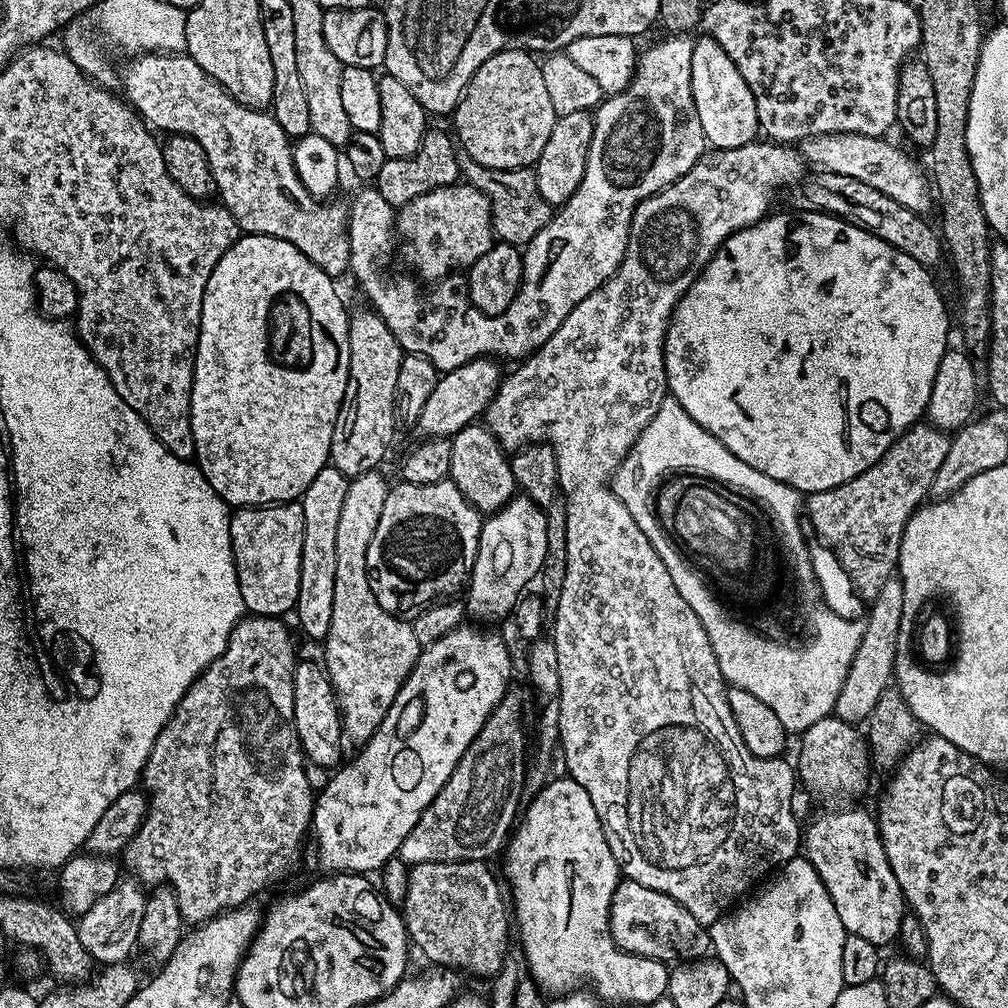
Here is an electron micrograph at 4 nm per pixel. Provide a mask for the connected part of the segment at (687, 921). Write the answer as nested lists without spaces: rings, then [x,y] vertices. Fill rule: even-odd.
[[[627,878],[621,879],[614,890],[608,929],[623,952],[660,960],[669,966],[685,960],[703,960],[712,948],[708,928],[700,924],[698,918],[694,918],[694,914],[686,910],[686,906],[670,898],[670,894],[650,890],[650,886],[642,886],[642,882]]]

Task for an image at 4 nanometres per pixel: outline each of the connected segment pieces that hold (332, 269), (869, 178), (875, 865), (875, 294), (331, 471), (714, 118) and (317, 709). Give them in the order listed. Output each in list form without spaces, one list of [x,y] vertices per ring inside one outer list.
[[[140,54],[135,57],[136,60],[124,72],[124,92],[127,103],[136,109],[141,120],[153,129],[161,128],[164,134],[175,134],[177,136],[193,136],[198,142],[198,146],[202,146],[202,150],[206,150],[206,158],[210,158],[210,170],[214,170],[214,182],[216,183],[216,191],[218,193],[219,203],[230,210],[230,214],[236,219],[236,223],[240,225],[245,233],[255,234],[257,236],[273,236],[274,238],[282,238],[286,242],[290,242],[294,246],[298,246],[298,250],[302,250],[302,254],[306,254],[306,258],[310,258],[310,262],[314,262],[328,276],[339,278],[340,275],[349,271],[348,263],[350,262],[350,238],[348,237],[348,211],[349,209],[343,204],[328,204],[332,202],[321,202],[317,197],[311,196],[306,190],[306,186],[302,186],[302,182],[296,173],[296,167],[292,161],[293,145],[290,143],[290,137],[284,133],[282,126],[278,126],[278,122],[272,117],[271,111],[257,110],[247,108],[239,104],[231,94],[226,91],[221,84],[215,84],[210,78],[210,74],[206,74],[206,70],[202,70],[202,66],[198,66],[198,62],[194,62],[194,58],[187,54]]]
[[[849,132],[822,134],[803,141],[798,151],[809,165],[825,172],[858,178],[858,182],[866,182],[866,186],[882,190],[886,198],[894,198],[894,202],[906,206],[906,210],[928,214],[928,211],[934,208],[934,188],[925,169],[921,165],[920,169],[898,145],[891,144],[888,138]]]
[[[840,808],[813,818],[802,832],[802,852],[818,870],[845,933],[861,936],[866,942],[885,946],[900,935],[902,918],[906,915],[904,895],[890,870],[886,850],[880,841],[880,826],[868,812],[860,808]]]
[[[787,211],[777,216],[769,214],[749,228],[730,234],[724,247],[712,255],[711,262],[700,271],[699,278],[672,311],[664,339],[664,365],[670,395],[702,430],[710,430],[746,466],[770,474],[772,480],[785,488],[807,494],[842,486],[842,482],[850,482],[850,478],[870,470],[890,450],[892,443],[927,413],[938,362],[950,351],[948,308],[932,281],[933,273],[914,262],[910,254],[882,242],[882,238],[865,228],[827,216],[825,212]]]
[[[331,466],[318,470],[314,482],[306,486],[298,503],[302,506],[302,562],[300,585],[294,617],[300,628],[316,642],[323,641],[330,630],[330,614],[334,614],[335,547],[338,535],[338,517],[342,515],[342,498],[346,498],[349,477]]]
[[[704,34],[701,37],[692,45],[690,82],[704,139],[712,148],[737,148],[751,144],[757,139],[756,127],[762,124],[754,94],[738,66],[734,66],[730,54],[726,54],[726,50],[722,50],[711,36]]]
[[[301,659],[295,670],[292,671],[292,681],[294,682],[294,718],[292,721],[296,727],[298,742],[304,752],[305,761],[309,765],[317,764],[320,768],[332,770],[341,763],[340,706],[336,702],[336,691],[332,688],[327,671],[317,661],[316,664],[312,660]]]

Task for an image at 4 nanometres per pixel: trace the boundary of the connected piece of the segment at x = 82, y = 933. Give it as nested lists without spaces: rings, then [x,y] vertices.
[[[124,878],[114,886],[114,890],[110,890],[110,894],[94,902],[94,906],[79,917],[76,933],[97,965],[122,964],[129,959],[132,948],[134,952],[137,947],[138,926],[142,926],[145,899],[145,889],[135,879]]]

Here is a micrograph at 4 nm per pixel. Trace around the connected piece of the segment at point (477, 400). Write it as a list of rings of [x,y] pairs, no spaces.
[[[481,358],[466,362],[466,366],[458,366],[454,370],[443,373],[434,386],[434,391],[422,409],[418,431],[421,437],[431,438],[443,436],[450,438],[458,430],[483,417],[488,410],[488,404],[500,389],[502,371],[495,359]]]

